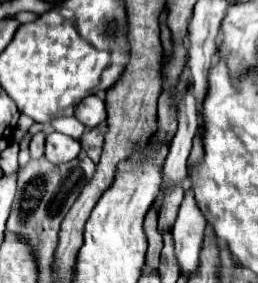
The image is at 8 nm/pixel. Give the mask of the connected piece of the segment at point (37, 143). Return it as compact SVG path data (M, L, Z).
M38 132L38 134L32 136L32 140L30 140L30 156L32 156L32 160L40 160L44 156L44 138L46 138L44 132Z

